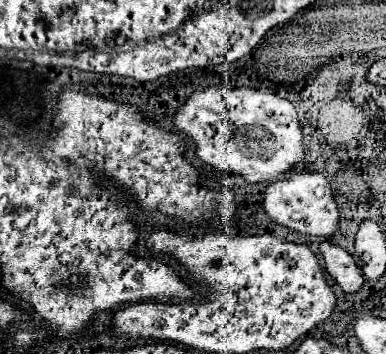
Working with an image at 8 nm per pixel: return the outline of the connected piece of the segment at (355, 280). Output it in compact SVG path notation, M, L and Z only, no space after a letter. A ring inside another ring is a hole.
M321 241L319 249L321 249L321 255L325 259L327 273L335 279L335 283L343 291L353 293L363 285L363 273L359 269L359 265L345 249L341 249L339 245L335 245L331 241Z

